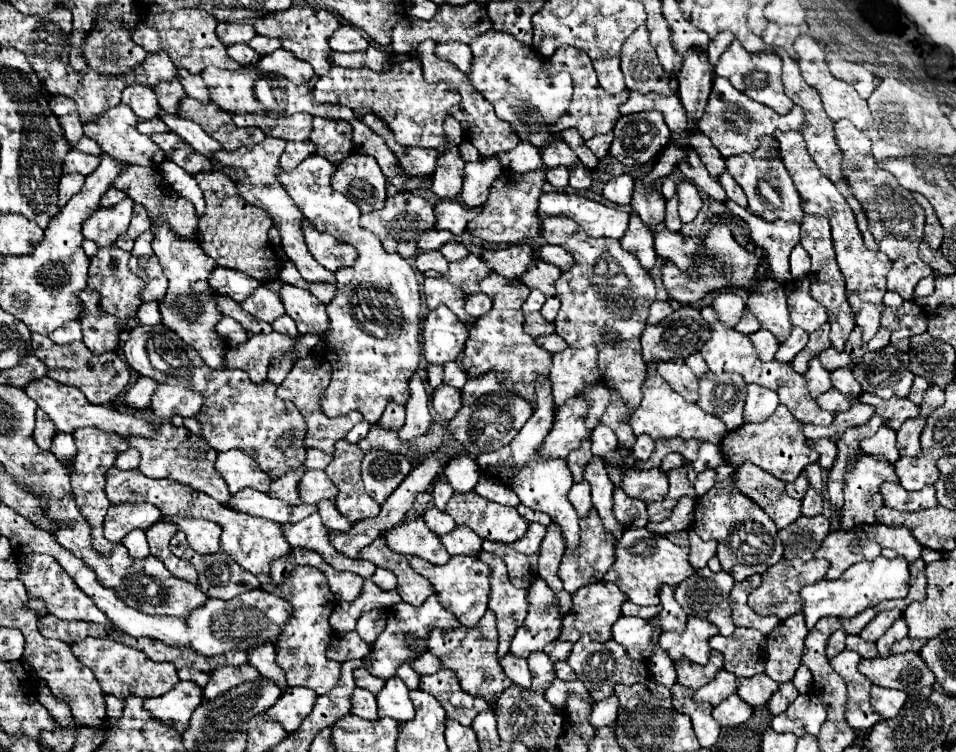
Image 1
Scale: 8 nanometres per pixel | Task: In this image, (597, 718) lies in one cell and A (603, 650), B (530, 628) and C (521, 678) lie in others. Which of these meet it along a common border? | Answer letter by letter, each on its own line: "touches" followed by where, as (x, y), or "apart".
A: touches (604, 699)
B: apart
C: apart

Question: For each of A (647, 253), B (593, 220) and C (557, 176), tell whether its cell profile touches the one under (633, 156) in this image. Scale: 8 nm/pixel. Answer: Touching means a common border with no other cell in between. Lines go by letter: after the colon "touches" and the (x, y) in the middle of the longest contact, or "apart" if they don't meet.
A: apart
B: apart
C: apart

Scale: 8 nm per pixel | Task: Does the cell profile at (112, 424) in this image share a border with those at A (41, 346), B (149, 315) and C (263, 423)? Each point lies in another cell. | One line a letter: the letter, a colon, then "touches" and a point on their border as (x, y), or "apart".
A: touches (79, 389)
B: apart
C: apart

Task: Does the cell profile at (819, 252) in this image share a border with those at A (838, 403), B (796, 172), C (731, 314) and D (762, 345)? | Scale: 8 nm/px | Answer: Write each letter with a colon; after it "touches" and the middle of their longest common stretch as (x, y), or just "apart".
A: apart
B: touches (837, 262)
C: apart
D: apart

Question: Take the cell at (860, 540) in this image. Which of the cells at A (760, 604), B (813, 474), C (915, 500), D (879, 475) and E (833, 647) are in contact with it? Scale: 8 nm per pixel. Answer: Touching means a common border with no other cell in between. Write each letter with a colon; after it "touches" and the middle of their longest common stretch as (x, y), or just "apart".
A: touches (828, 564)
B: apart
C: apart
D: touches (850, 529)
E: apart

